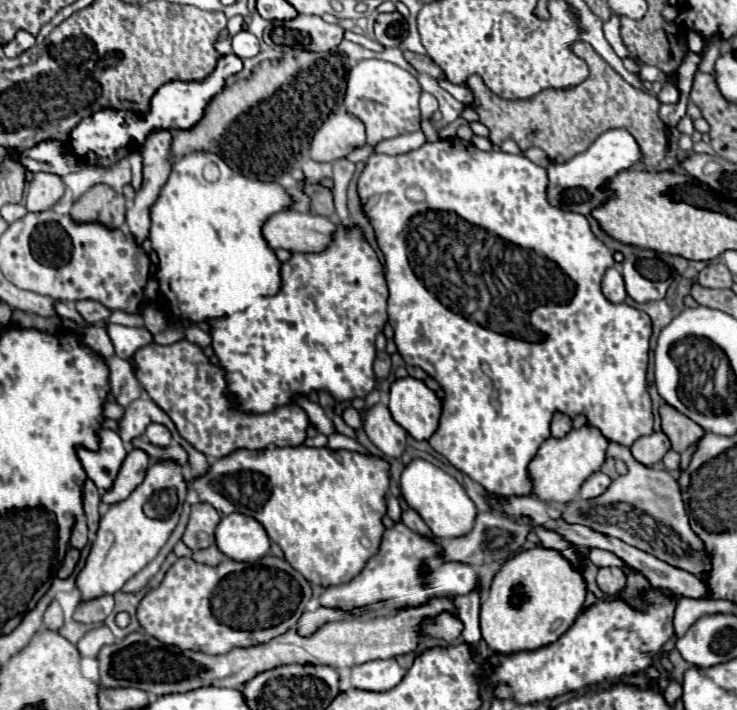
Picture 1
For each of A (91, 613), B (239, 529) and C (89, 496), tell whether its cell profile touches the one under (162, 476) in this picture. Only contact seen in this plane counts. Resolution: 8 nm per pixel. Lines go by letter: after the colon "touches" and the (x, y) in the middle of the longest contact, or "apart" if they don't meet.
A: touches (96, 597)
B: apart
C: touches (97, 526)

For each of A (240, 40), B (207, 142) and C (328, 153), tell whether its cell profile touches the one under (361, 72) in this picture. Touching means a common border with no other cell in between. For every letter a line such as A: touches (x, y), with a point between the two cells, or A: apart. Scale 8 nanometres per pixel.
A: apart
B: touches (346, 79)
C: touches (357, 119)

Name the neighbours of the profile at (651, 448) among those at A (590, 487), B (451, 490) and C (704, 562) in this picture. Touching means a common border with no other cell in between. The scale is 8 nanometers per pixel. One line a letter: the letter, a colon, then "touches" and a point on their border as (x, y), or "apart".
A: apart
B: apart
C: touches (637, 460)

